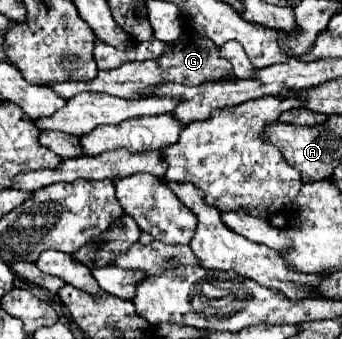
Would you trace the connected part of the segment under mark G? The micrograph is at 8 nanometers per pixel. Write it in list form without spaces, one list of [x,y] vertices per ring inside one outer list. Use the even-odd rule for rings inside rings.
[[[187,31],[169,45],[169,51],[151,61],[133,61],[133,63],[123,63],[115,71],[99,71],[95,79],[91,81],[63,81],[63,83],[51,83],[49,87],[61,95],[63,99],[69,99],[81,91],[95,91],[95,93],[109,93],[115,97],[125,97],[125,99],[135,99],[141,97],[141,89],[147,85],[159,85],[159,83],[183,83],[183,85],[201,85],[207,81],[217,81],[223,75],[231,73],[231,63],[219,55],[219,49],[215,43],[209,39],[197,37],[193,31]]]

